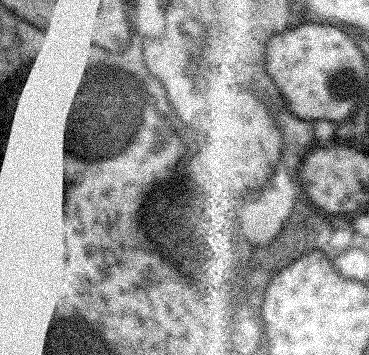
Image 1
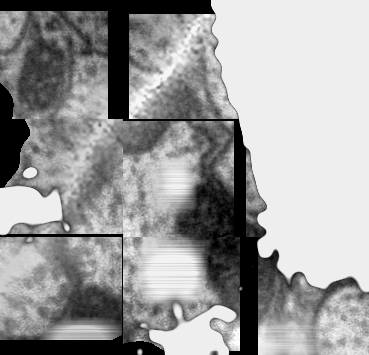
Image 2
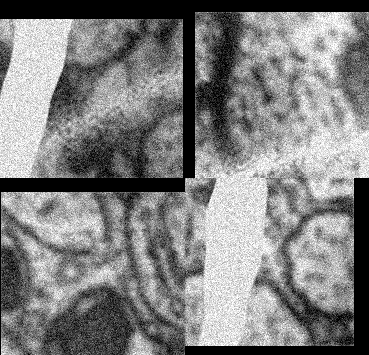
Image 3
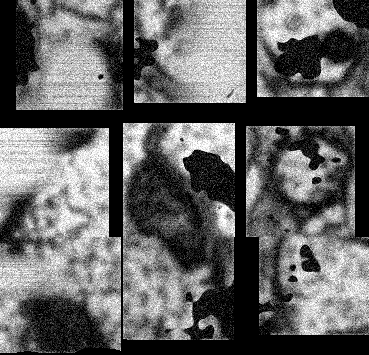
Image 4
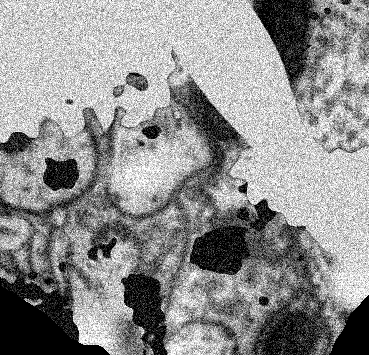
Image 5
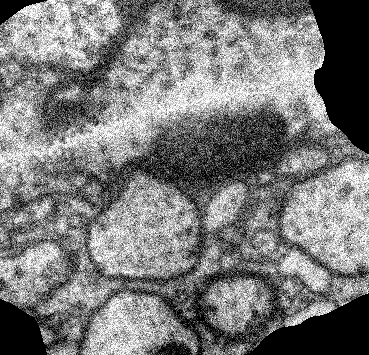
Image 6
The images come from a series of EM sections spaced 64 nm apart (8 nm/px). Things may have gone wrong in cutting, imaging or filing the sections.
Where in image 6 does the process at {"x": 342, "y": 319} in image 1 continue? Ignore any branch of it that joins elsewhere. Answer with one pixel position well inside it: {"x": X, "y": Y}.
{"x": 343, "y": 218}

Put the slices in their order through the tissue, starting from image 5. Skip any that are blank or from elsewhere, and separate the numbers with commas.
5, 6, 3, 2, 4, 1

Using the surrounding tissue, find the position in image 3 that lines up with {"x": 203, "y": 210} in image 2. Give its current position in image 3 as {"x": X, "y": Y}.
{"x": 363, "y": 54}

